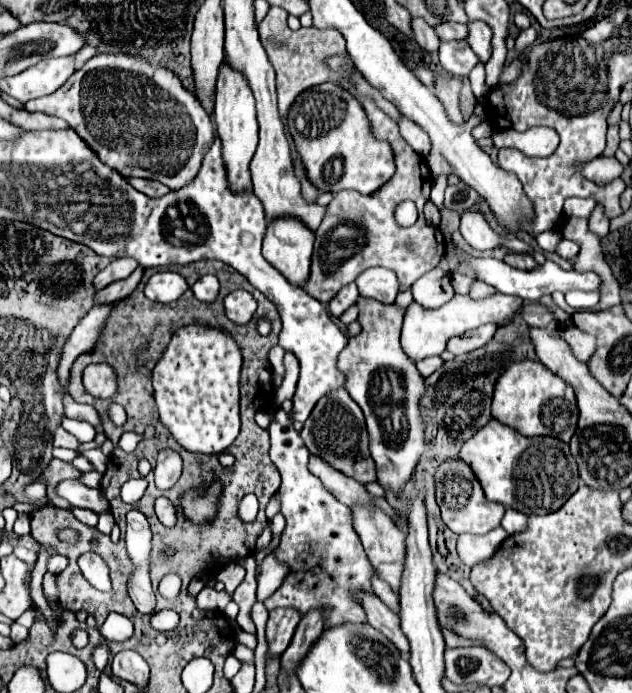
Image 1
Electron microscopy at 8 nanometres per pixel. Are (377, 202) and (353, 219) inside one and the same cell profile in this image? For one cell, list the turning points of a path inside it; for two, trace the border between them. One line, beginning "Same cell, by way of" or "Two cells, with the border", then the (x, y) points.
Same cell, by way of (362, 204)

